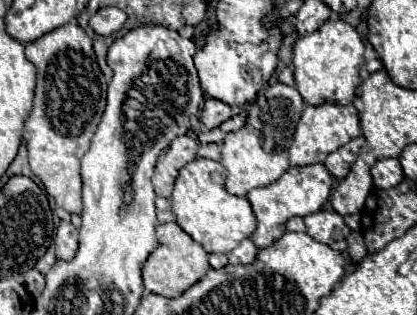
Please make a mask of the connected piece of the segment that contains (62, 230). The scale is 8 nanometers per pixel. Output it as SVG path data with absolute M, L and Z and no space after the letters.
M59 222L57 226L57 258L59 260L69 260L77 252L79 246L79 230L71 222Z

